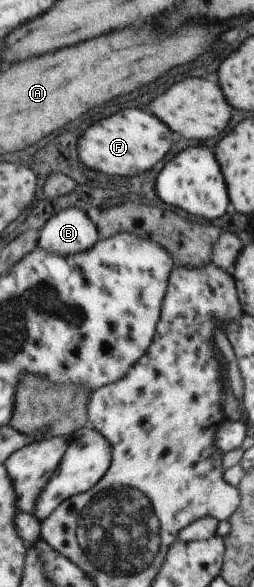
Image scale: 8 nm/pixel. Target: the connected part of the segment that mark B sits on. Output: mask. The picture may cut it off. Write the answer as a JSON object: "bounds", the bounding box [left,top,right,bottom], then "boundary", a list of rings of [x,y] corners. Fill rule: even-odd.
{"bounds":[38,207,101,256],"boundary":[[[76,207],[67,208],[53,216],[41,229],[38,249],[58,253],[62,256],[84,254],[96,246],[101,236],[98,225],[94,225],[90,221],[86,211]]]}

